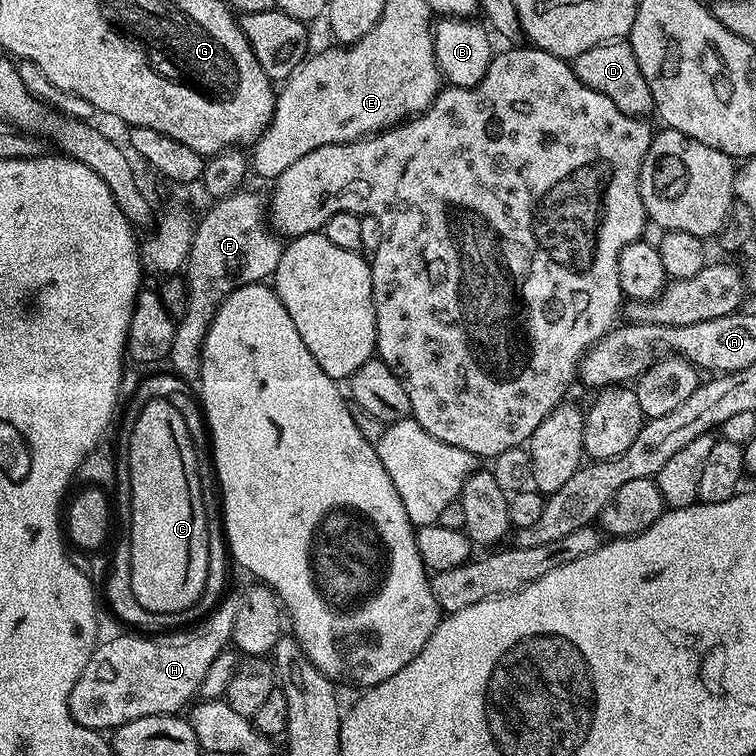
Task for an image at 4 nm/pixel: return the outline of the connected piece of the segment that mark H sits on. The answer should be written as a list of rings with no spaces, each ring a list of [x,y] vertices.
[[[228,594],[221,599],[210,616],[199,621],[198,626],[165,635],[163,638],[153,638],[148,634],[122,634],[114,638],[114,642],[97,643],[90,662],[86,662],[86,670],[82,670],[78,682],[74,682],[74,690],[68,699],[70,714],[81,728],[115,730],[126,722],[134,722],[134,718],[179,713],[183,704],[188,706],[193,703],[210,666],[214,666],[214,658],[218,658],[218,654],[232,644],[234,618],[238,618],[239,606],[239,599]]]

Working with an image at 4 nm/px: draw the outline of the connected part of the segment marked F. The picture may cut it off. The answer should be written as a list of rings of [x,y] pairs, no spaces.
[[[241,190],[224,196],[211,206],[213,208],[204,217],[199,217],[196,232],[192,235],[192,249],[188,251],[186,261],[187,304],[176,320],[174,346],[170,346],[170,354],[167,358],[167,363],[172,364],[173,370],[184,380],[195,381],[200,375],[202,346],[214,322],[214,314],[220,308],[220,302],[236,288],[247,284],[259,284],[275,277],[280,255],[284,252],[281,237],[272,231],[266,219],[265,197],[260,197],[256,192]]]

